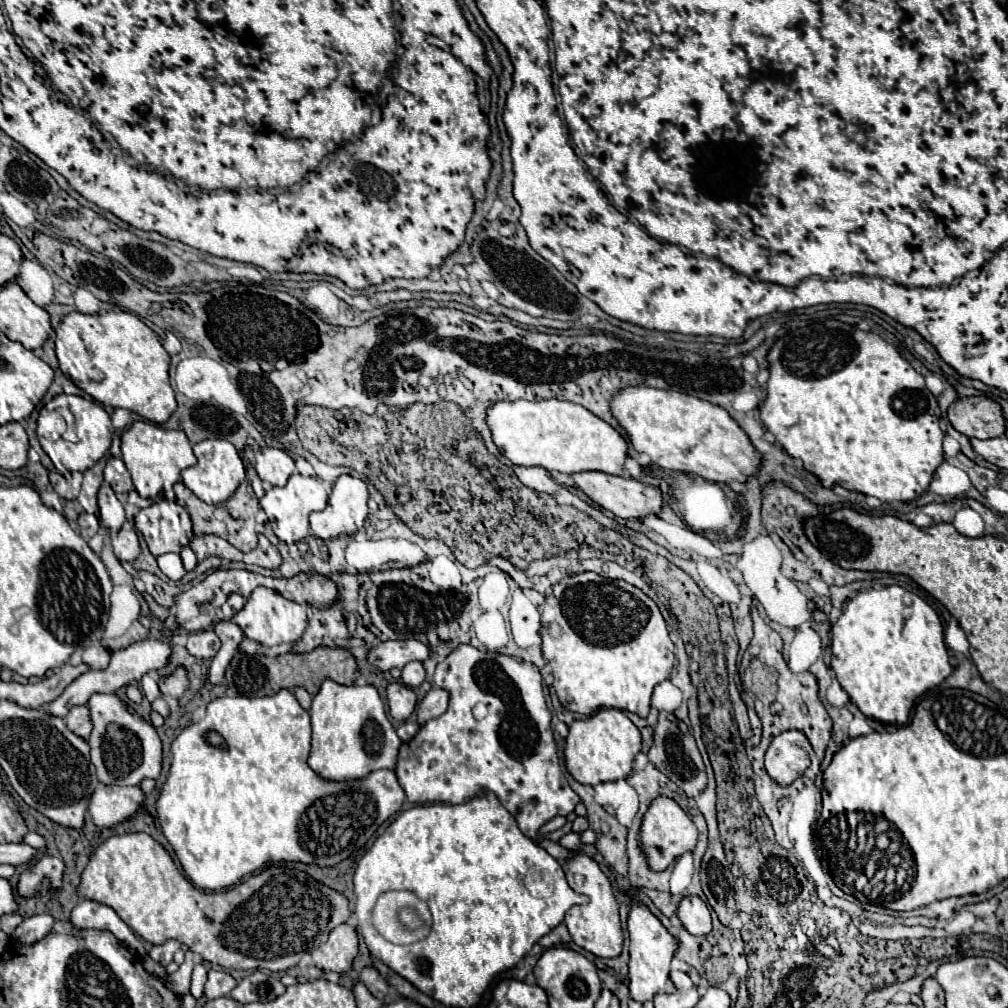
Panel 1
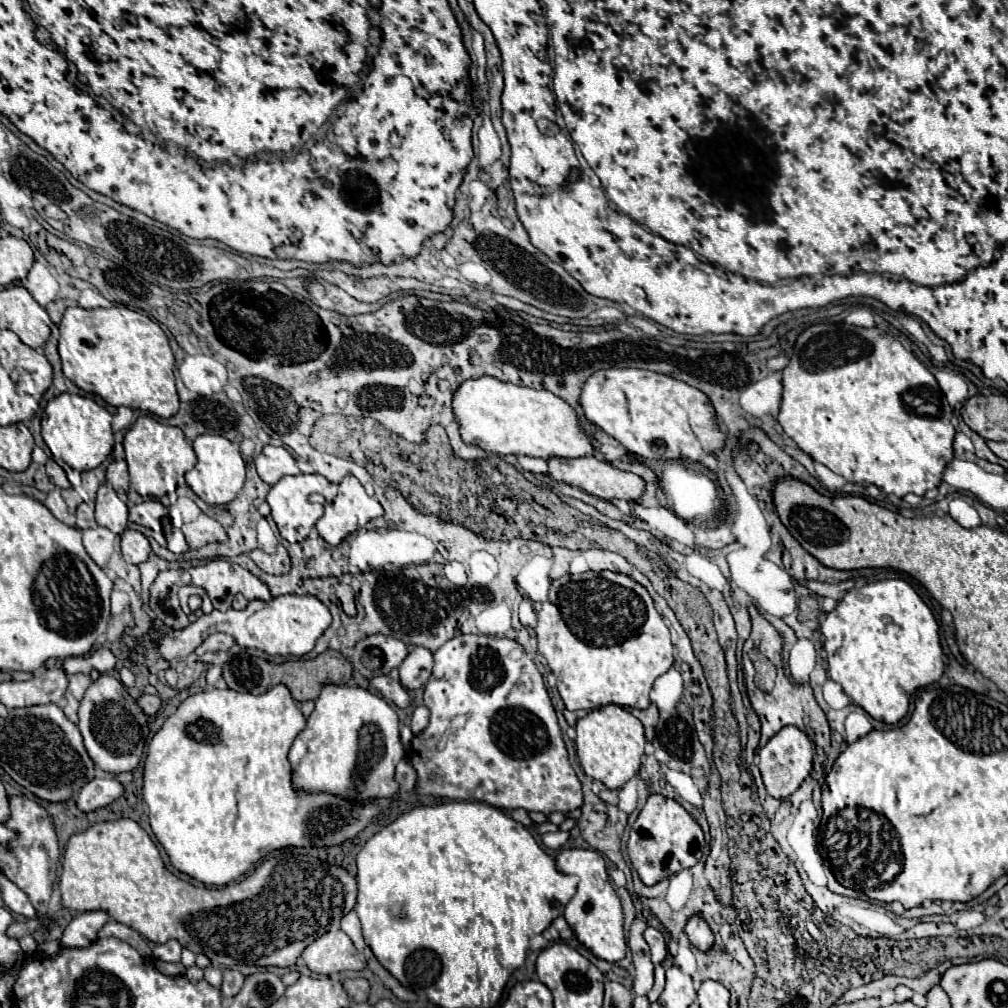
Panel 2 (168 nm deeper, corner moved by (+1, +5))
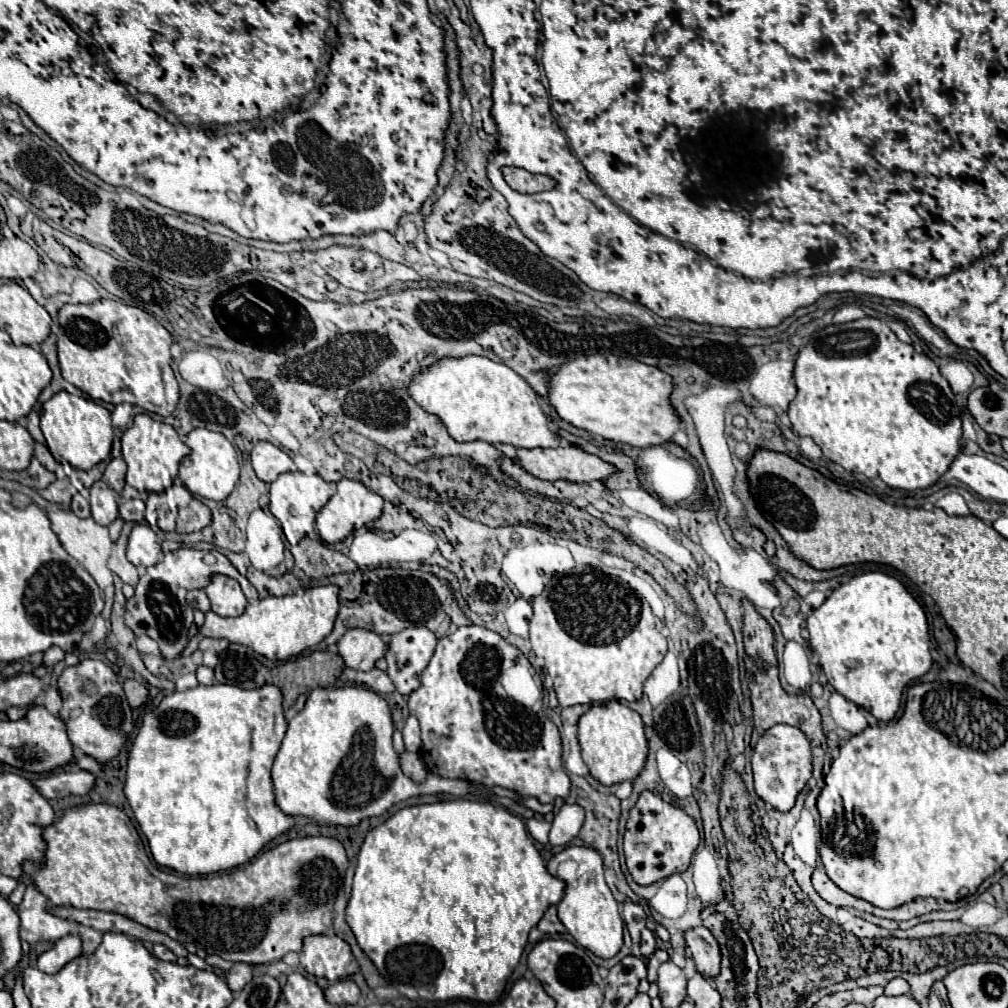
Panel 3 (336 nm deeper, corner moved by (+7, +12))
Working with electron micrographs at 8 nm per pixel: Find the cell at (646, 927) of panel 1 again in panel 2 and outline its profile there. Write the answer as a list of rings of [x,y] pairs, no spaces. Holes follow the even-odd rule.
[[[647,927],[647,931],[645,931],[645,941],[647,941],[647,943],[649,943],[649,947],[651,947],[653,963],[657,965],[657,963],[665,961],[665,957],[667,957],[667,943],[665,943],[663,935],[661,935],[657,929]]]

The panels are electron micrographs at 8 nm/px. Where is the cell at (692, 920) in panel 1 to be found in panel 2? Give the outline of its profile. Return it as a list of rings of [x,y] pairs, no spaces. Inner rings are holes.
[[[691,917],[691,919],[687,921],[687,925],[685,925],[685,933],[687,933],[691,945],[697,947],[699,951],[707,953],[707,951],[713,947],[713,933],[711,933],[709,925],[707,925],[703,919]]]

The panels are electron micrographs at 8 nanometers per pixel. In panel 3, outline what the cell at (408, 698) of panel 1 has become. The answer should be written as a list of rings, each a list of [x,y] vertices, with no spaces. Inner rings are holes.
[[[345,668],[343,674],[349,678],[349,682],[353,682],[353,684],[365,684],[369,690],[373,690],[373,692],[377,692],[377,694],[395,692],[395,686],[393,686],[391,678],[387,676],[387,672],[383,672],[383,670],[379,670],[379,668],[373,668],[373,670],[369,670],[369,672]]]

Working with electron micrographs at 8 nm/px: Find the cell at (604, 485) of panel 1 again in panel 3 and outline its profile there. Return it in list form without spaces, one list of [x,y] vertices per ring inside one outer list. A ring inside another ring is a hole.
[[[575,446],[559,448],[531,448],[517,450],[517,462],[533,476],[541,480],[571,480],[571,482],[593,482],[613,476],[613,466],[603,462],[599,456],[589,454]]]

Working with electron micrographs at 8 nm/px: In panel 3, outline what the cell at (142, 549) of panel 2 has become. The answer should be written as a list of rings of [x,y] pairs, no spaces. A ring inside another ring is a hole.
[[[135,524],[127,542],[129,562],[133,562],[135,566],[151,566],[159,562],[161,556],[163,552],[155,532],[145,524]]]

